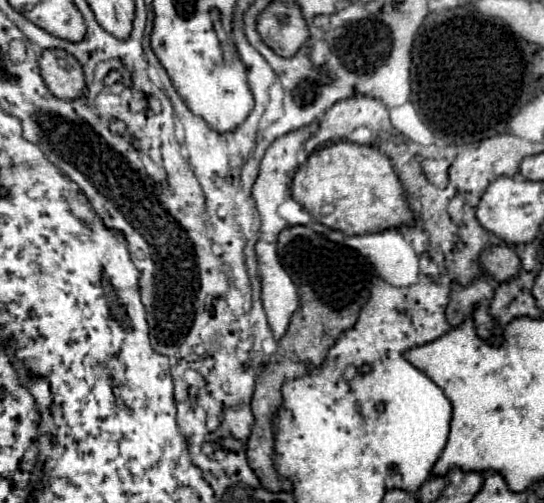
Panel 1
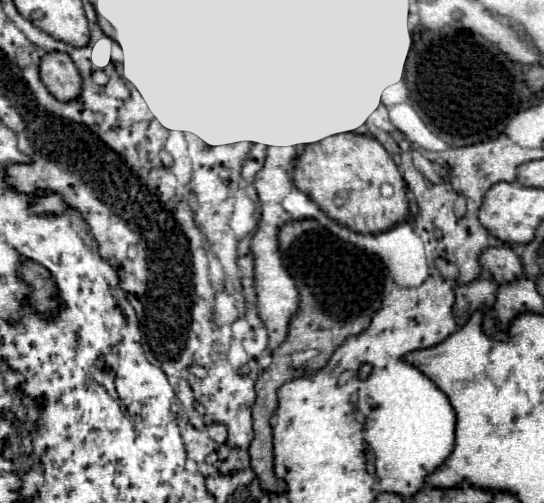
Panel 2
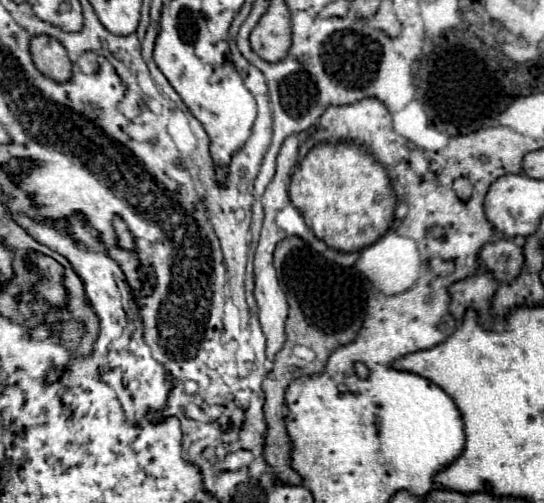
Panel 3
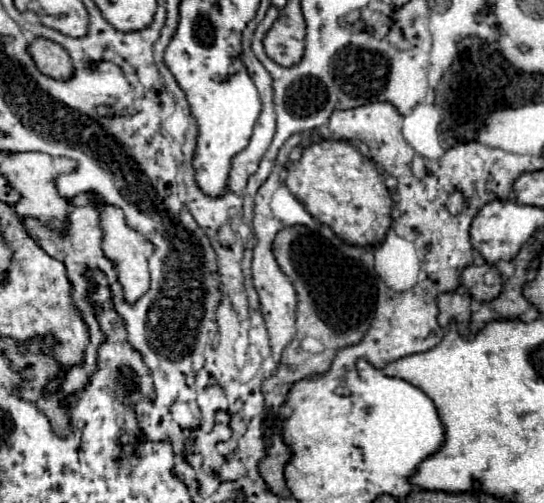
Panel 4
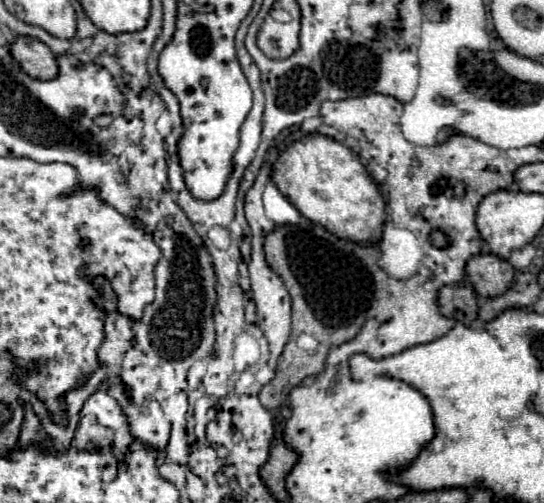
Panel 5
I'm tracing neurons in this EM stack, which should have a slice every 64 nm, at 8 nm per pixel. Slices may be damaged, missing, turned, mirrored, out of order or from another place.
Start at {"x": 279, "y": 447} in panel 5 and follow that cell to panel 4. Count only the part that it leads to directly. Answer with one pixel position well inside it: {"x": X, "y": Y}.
{"x": 271, "y": 468}

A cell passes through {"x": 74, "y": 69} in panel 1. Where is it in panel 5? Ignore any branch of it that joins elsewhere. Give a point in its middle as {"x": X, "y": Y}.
{"x": 39, "y": 61}

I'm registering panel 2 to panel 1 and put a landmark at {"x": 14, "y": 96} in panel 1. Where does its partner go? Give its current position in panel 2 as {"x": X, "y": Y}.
{"x": 17, "y": 104}

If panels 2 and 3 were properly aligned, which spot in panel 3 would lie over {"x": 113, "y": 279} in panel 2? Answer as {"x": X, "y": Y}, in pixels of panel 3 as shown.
{"x": 130, "y": 274}

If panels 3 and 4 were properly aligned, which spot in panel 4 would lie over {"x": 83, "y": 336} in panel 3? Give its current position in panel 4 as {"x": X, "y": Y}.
{"x": 73, "y": 345}

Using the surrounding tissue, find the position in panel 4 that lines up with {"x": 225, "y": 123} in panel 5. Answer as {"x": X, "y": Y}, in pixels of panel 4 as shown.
{"x": 232, "y": 127}

